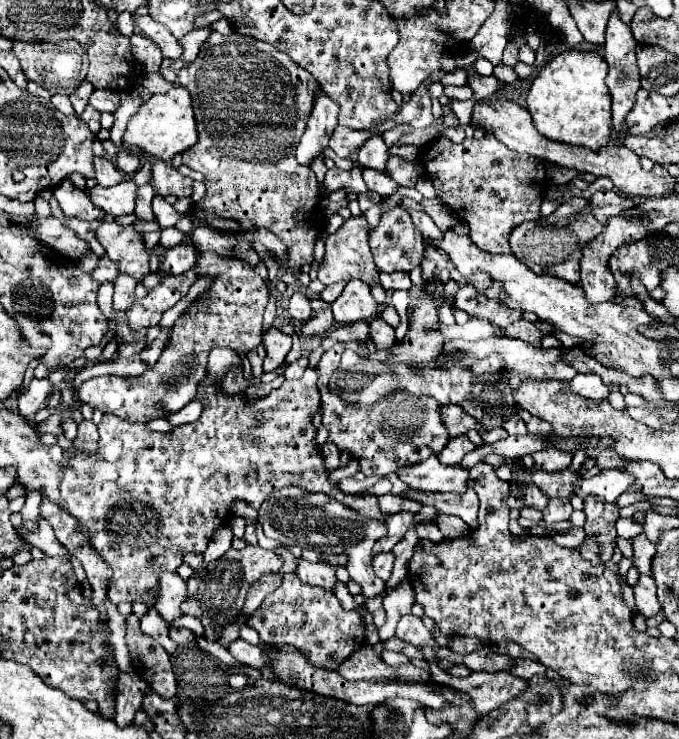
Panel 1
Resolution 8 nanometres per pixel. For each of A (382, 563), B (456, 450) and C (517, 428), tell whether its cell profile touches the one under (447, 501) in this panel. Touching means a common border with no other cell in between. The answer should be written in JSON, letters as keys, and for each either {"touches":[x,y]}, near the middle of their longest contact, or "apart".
{"A":"apart","B":"apart","C":"apart"}

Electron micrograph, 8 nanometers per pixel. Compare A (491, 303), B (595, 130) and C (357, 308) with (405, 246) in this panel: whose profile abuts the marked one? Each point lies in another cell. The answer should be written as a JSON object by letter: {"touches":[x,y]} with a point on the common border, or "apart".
{"A":"apart","B":"apart","C":"apart"}

